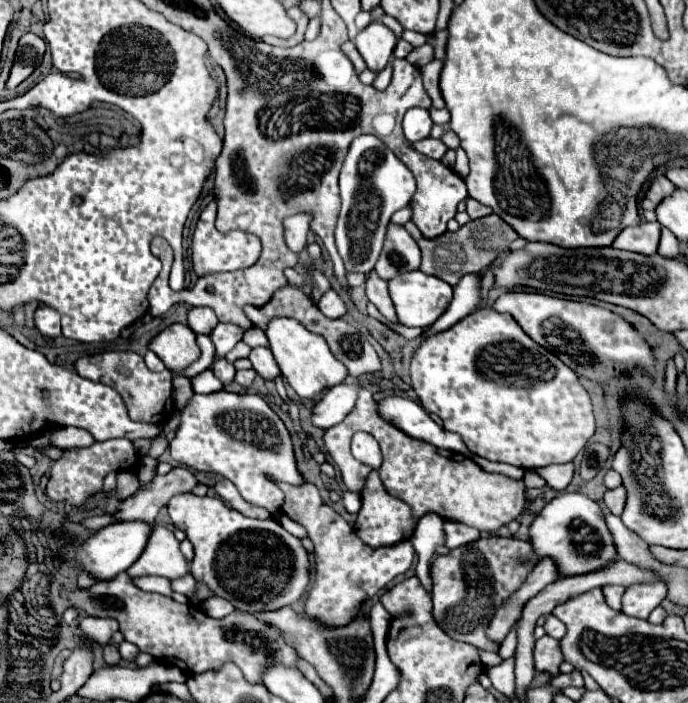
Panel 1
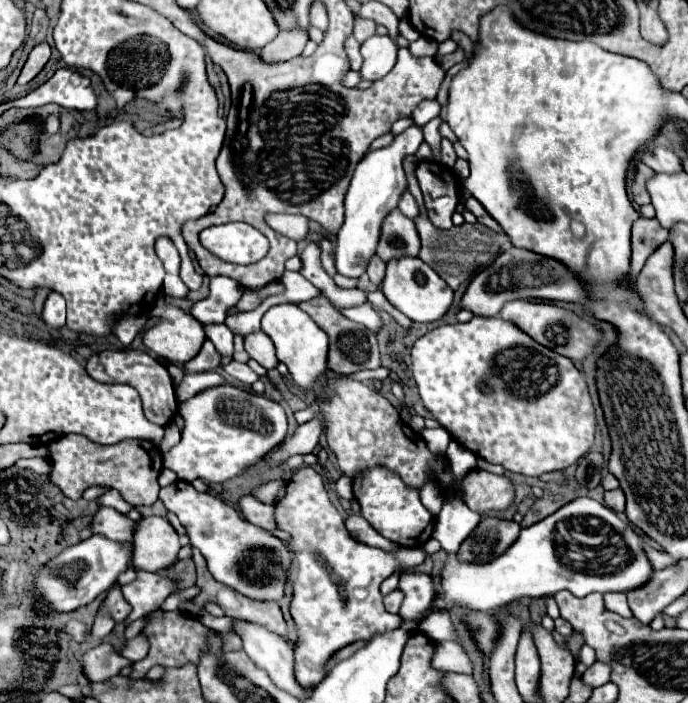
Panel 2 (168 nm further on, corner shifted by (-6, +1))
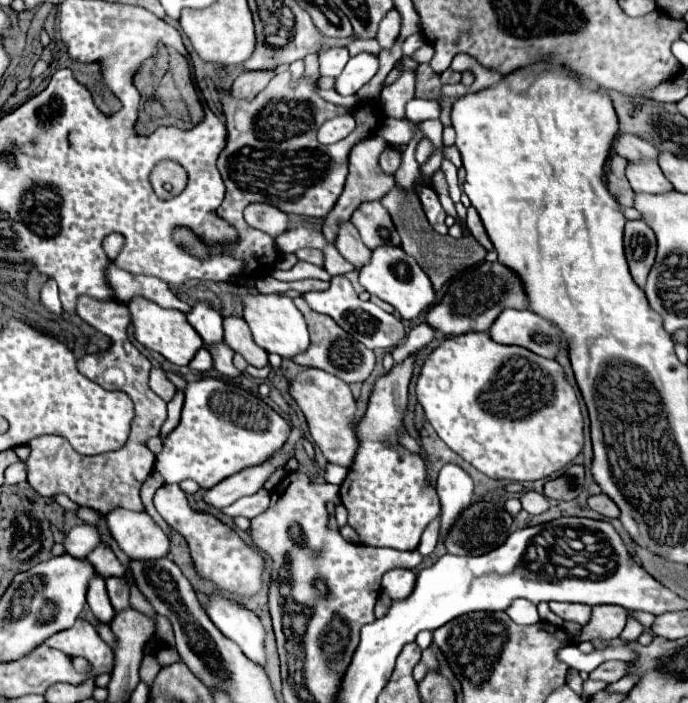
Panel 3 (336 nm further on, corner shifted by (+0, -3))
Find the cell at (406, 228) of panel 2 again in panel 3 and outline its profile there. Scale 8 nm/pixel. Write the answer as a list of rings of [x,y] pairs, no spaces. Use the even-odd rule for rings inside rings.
[[[379,201],[361,203],[361,207],[357,207],[357,211],[353,213],[351,223],[357,227],[357,231],[361,233],[363,243],[369,249],[379,247],[381,243],[401,245],[399,235],[393,227],[393,221],[391,221],[389,213],[385,211],[385,207]]]

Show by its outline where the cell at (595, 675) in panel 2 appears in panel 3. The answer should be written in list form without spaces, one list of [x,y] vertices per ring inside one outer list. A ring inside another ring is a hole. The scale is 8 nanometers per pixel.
[[[607,661],[607,663],[599,665],[589,677],[591,679],[601,679],[601,681],[607,681],[607,683],[615,683],[621,677],[625,677],[627,667],[629,667],[629,663],[623,663],[623,661]]]

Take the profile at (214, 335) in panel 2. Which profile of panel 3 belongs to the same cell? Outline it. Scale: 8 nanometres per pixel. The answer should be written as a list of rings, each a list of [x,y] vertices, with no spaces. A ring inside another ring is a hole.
[[[197,301],[187,313],[187,321],[193,325],[193,329],[201,335],[201,339],[207,345],[223,341],[223,317],[209,303]]]

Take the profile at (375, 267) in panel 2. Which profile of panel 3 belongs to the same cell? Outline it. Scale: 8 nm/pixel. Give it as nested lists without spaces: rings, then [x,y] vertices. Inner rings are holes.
[[[341,221],[339,229],[337,229],[337,237],[335,237],[335,247],[339,249],[339,253],[355,265],[355,269],[359,269],[361,265],[365,265],[365,261],[369,261],[371,251],[365,247],[365,243],[359,237],[359,231],[355,229],[355,225],[351,221]]]

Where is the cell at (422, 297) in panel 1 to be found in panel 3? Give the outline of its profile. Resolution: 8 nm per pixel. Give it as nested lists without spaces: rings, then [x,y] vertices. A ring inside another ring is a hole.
[[[397,245],[377,247],[371,253],[369,263],[365,263],[359,269],[359,283],[367,293],[377,295],[381,301],[393,305],[395,311],[403,319],[415,319],[415,317],[423,315],[435,301],[435,291],[433,291],[429,277],[423,273],[423,269],[417,265],[417,261],[413,257],[405,255],[405,251]]]

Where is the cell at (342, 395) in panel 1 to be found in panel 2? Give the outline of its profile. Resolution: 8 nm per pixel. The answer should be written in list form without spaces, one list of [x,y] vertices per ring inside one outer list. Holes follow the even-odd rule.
[[[323,415],[319,417],[313,417],[311,421],[303,423],[297,427],[295,435],[291,439],[287,439],[281,447],[277,447],[275,451],[271,451],[271,455],[267,455],[271,461],[279,463],[279,461],[285,461],[287,457],[295,455],[295,453],[311,453],[313,447],[317,445],[319,441],[319,435],[325,427],[325,419]]]

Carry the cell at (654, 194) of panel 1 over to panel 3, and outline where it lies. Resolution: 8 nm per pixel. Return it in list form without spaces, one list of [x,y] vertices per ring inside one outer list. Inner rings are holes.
[[[611,155],[609,171],[607,171],[607,189],[623,207],[633,207],[633,189],[625,179],[625,165],[627,161],[621,155]]]

